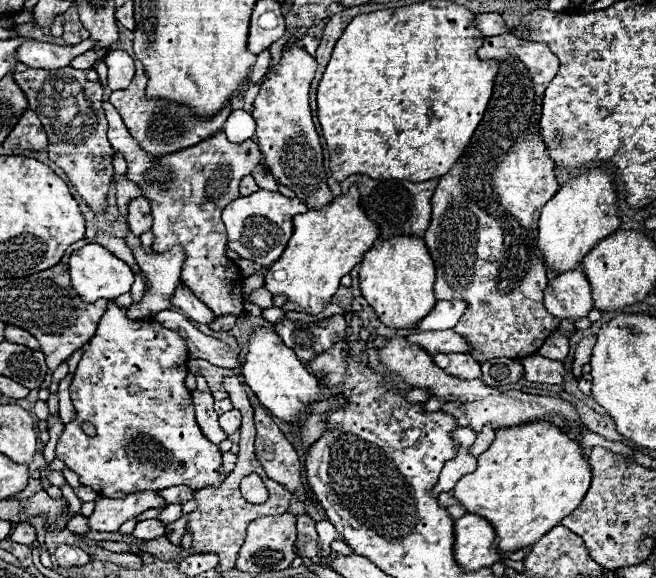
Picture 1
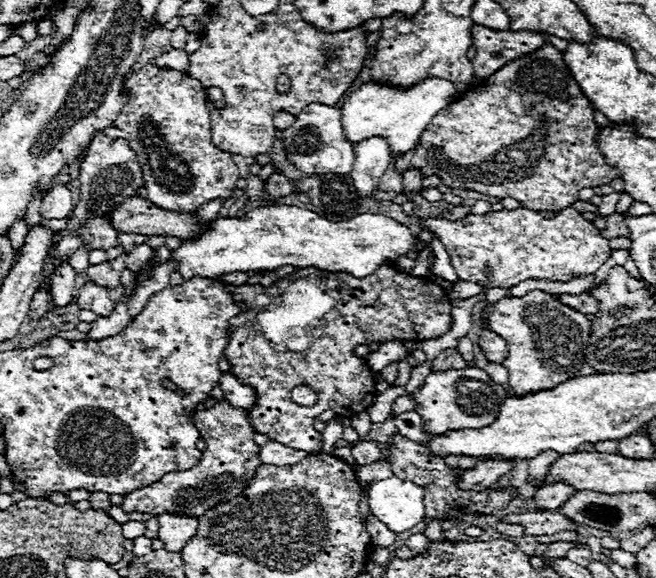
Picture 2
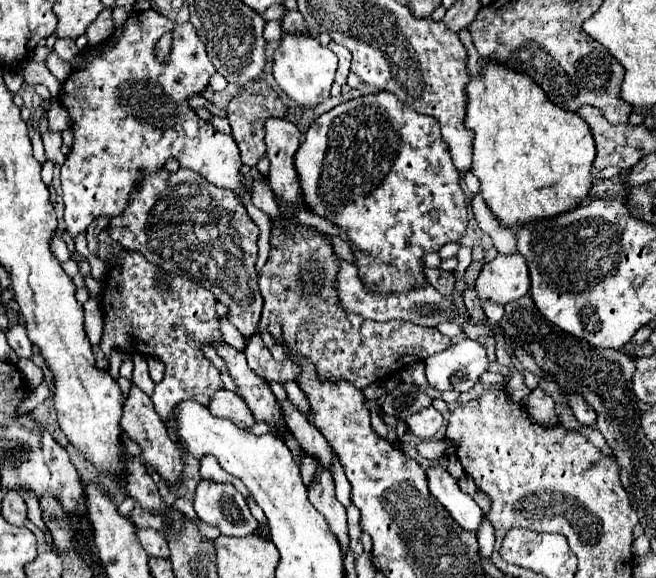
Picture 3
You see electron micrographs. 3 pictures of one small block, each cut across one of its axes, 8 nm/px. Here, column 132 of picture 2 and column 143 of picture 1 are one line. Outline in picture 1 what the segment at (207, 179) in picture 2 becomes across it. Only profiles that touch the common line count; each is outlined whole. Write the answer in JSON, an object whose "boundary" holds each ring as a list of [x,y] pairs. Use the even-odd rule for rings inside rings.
{"boundary":[[[136,74],[132,84],[126,90],[116,90],[110,96],[110,102],[114,104],[114,108],[120,112],[124,126],[130,130],[132,138],[140,144],[140,148],[154,156],[166,156],[178,150],[184,150],[188,146],[194,146],[206,138],[210,138],[212,134],[220,132],[224,126],[224,120],[228,118],[228,114],[232,112],[230,104],[226,104],[220,112],[216,112],[214,116],[202,118],[196,116],[188,106],[178,104],[174,100],[162,100],[162,98],[148,98],[146,96],[146,74]]]}

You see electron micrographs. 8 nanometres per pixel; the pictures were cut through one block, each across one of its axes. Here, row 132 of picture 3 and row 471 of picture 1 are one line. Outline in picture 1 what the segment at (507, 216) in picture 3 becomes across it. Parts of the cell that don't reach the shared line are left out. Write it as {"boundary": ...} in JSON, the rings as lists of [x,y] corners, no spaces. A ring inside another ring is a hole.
{"boundary":[[[534,420],[532,424],[522,424],[516,428],[498,428],[490,448],[478,456],[478,468],[472,474],[462,476],[452,490],[458,502],[464,504],[468,512],[492,522],[496,530],[498,550],[514,552],[536,544],[540,536],[544,536],[550,528],[558,526],[564,516],[572,514],[580,506],[580,500],[590,488],[590,470],[592,468],[576,440],[572,440],[566,432],[560,432],[554,424]]]}

